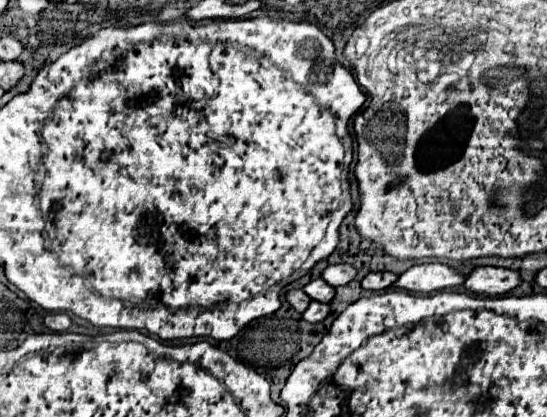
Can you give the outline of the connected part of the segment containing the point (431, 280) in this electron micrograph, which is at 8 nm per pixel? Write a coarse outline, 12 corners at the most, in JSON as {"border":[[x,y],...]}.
{"border":[[445,263],[413,265],[395,287],[433,293],[461,287],[465,275]]}

